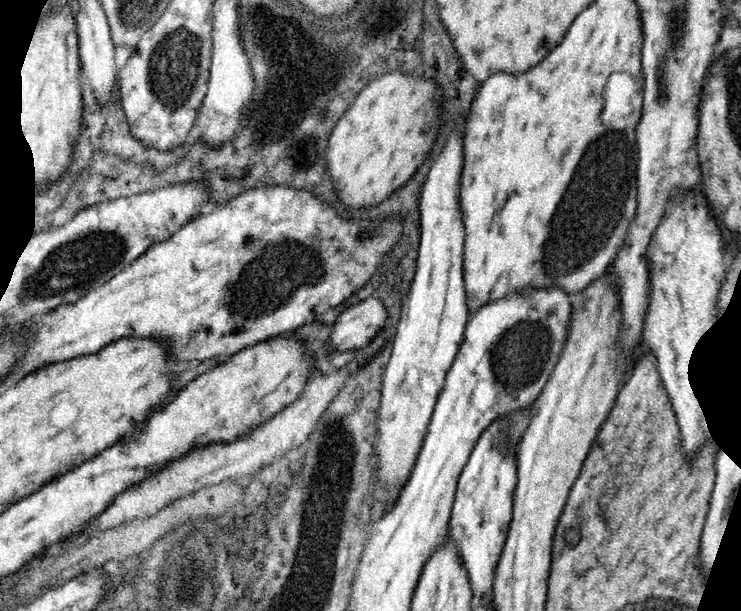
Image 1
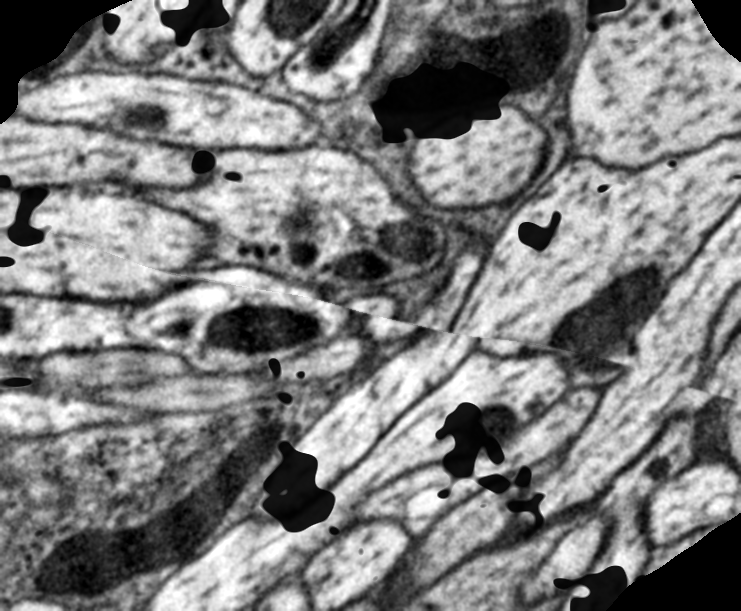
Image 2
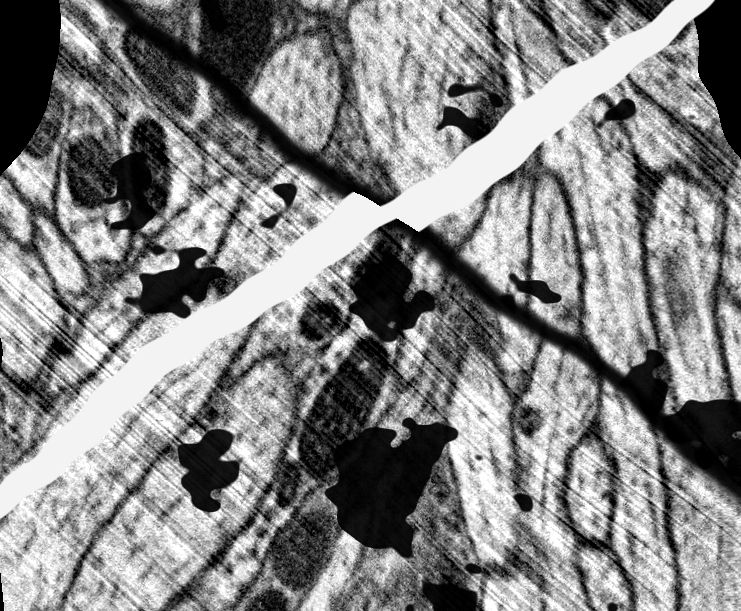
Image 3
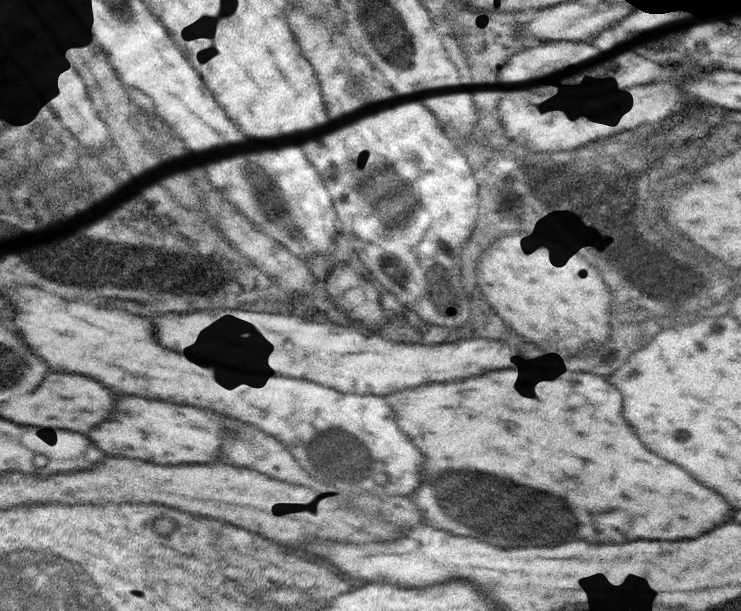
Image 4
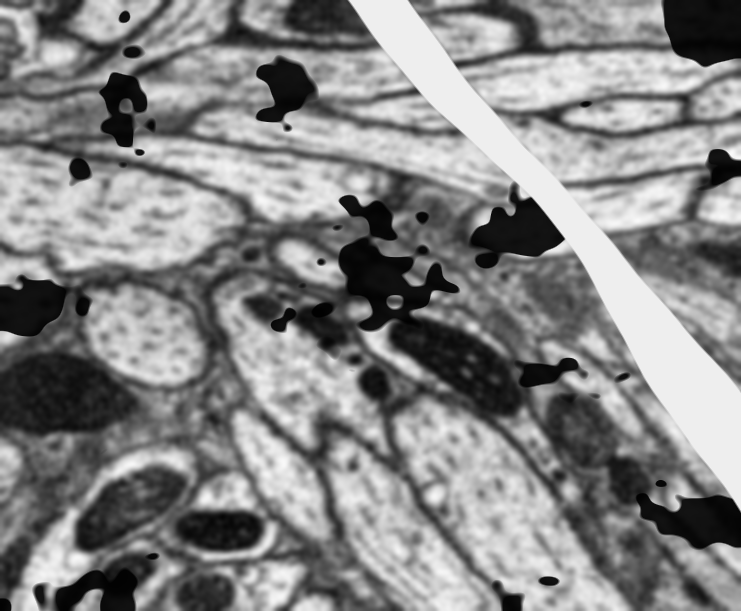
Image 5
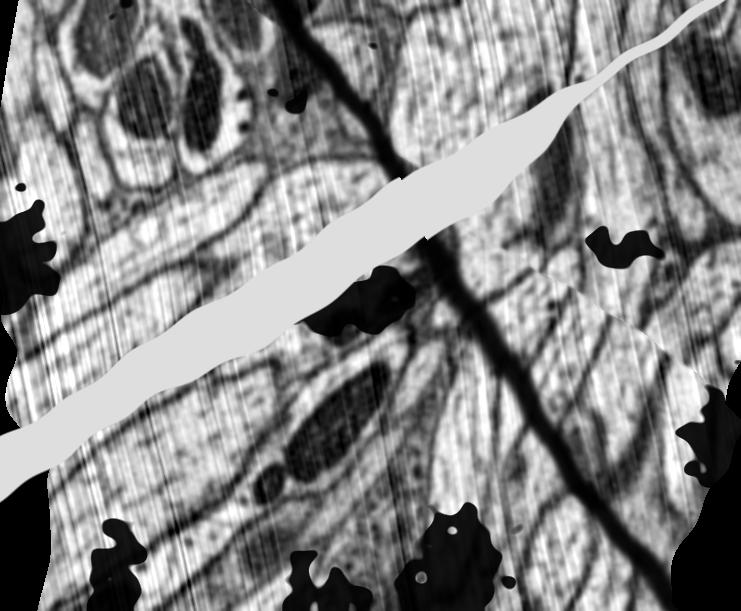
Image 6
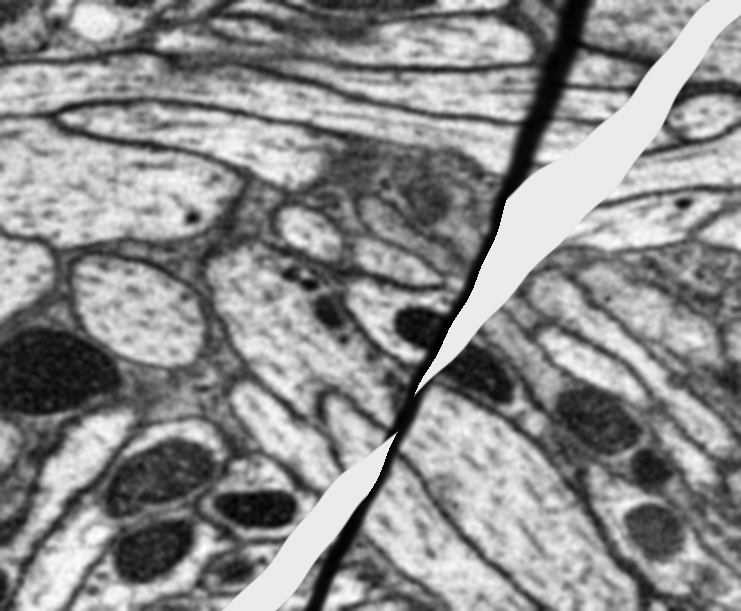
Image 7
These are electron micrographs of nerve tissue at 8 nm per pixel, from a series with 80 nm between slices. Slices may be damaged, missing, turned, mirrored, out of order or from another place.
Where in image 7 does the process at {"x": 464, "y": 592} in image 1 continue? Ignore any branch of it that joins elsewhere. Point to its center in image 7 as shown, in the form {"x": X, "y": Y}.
{"x": 706, "y": 116}

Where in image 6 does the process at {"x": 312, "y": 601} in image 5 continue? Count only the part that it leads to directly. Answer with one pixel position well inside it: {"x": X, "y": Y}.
{"x": 85, "y": 146}

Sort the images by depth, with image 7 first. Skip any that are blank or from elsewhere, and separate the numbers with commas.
7, 5, 3, 6, 2, 4, 1

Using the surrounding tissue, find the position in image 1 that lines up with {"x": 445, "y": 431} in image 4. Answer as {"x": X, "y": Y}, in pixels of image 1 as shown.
{"x": 510, "y": 246}

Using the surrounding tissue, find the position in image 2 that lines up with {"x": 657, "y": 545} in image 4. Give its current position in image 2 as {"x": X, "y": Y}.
{"x": 726, "y": 225}

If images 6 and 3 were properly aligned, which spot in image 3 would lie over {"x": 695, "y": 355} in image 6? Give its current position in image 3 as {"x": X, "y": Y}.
{"x": 710, "y": 281}

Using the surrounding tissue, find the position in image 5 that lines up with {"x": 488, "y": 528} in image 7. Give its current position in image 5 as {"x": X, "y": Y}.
{"x": 476, "y": 539}

